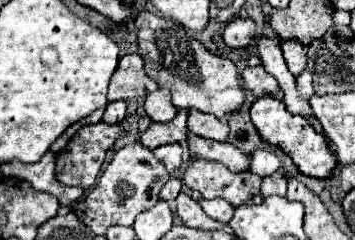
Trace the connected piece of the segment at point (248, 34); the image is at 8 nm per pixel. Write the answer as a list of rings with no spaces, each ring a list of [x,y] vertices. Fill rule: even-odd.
[[[235,18],[227,24],[223,40],[231,48],[247,48],[255,42],[255,22],[251,18]]]

